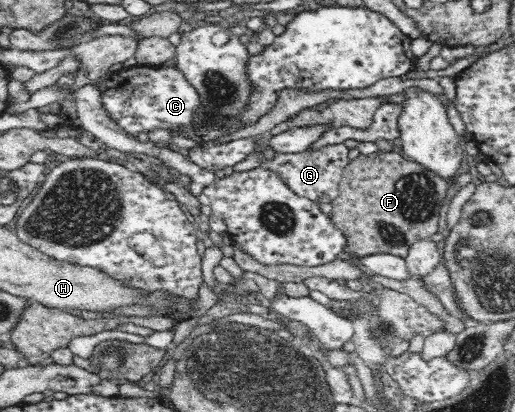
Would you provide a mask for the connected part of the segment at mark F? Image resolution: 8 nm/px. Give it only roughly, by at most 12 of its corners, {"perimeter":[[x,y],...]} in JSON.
{"perimeter":[[399,152],[344,168],[331,219],[356,257],[431,238],[448,179]]}

